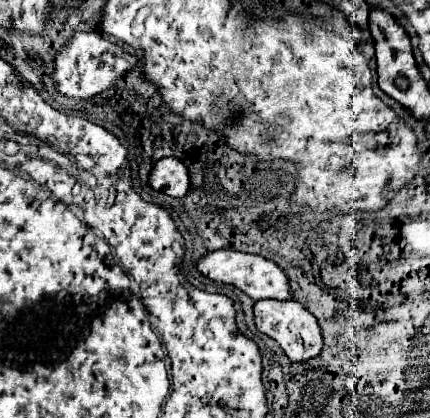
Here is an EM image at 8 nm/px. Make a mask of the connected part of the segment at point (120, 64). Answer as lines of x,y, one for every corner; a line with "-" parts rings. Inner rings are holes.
76,32
66,46
54,56
54,86
60,94
70,98
90,98
106,88
112,88
116,80
126,76
136,66
136,56
124,52
120,46
102,38
98,32

